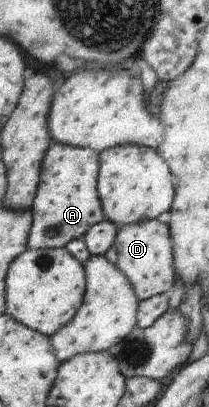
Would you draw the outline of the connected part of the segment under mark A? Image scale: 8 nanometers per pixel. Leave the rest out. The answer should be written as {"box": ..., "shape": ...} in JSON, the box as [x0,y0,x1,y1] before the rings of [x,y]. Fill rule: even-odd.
{"box":[28,142,107,249],"shape":[[[53,142],[45,156],[42,171],[38,196],[32,210],[34,220],[28,241],[29,249],[66,248],[73,240],[84,239],[93,226],[107,220],[98,190],[99,153]]]}

